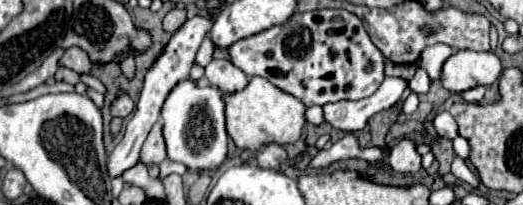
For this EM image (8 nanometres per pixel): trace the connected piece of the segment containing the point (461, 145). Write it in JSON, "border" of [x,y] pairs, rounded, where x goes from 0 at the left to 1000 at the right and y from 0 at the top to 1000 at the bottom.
{"border":[[[872,668],[864,688],[864,717],[868,717],[868,746],[876,766],[883,766],[883,776],[895,776],[899,766],[899,707],[895,707],[895,688],[887,668]]]}

